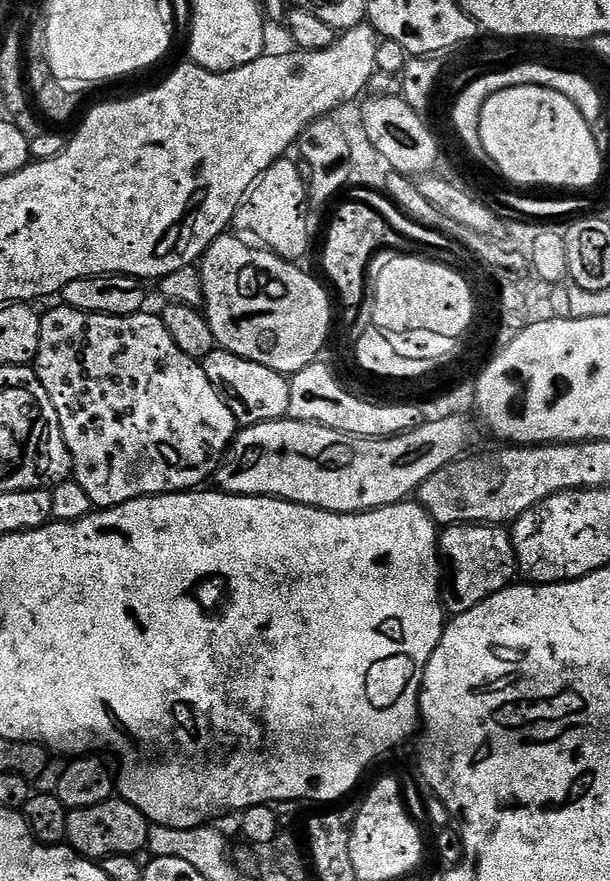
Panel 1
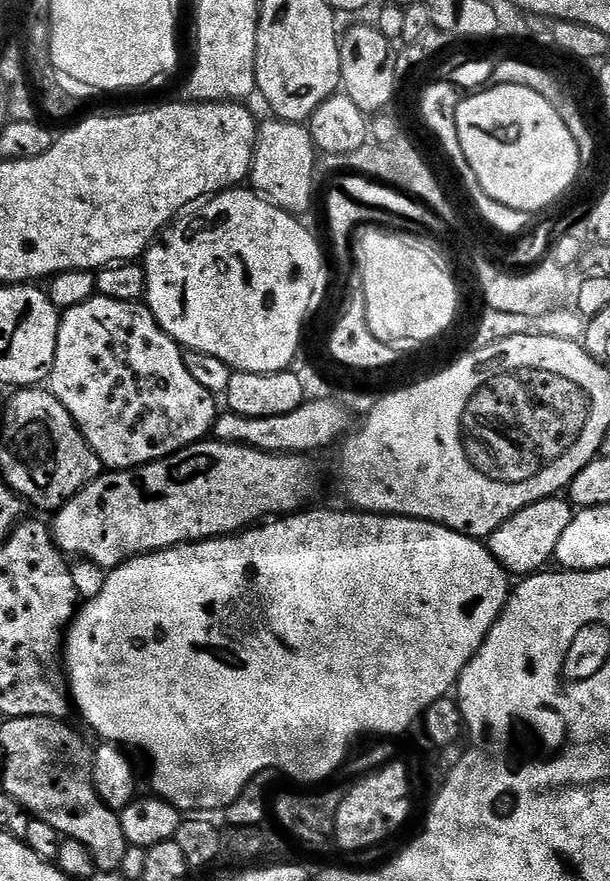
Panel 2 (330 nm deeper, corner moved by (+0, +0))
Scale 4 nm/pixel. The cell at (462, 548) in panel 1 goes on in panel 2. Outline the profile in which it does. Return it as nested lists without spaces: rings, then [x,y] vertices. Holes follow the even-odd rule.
[[[553,498],[539,500],[514,514],[498,530],[487,537],[488,549],[495,554],[497,560],[508,569],[513,577],[531,576],[543,569],[547,560],[551,561],[558,550],[558,542],[566,526],[570,526],[574,508],[567,499]]]

